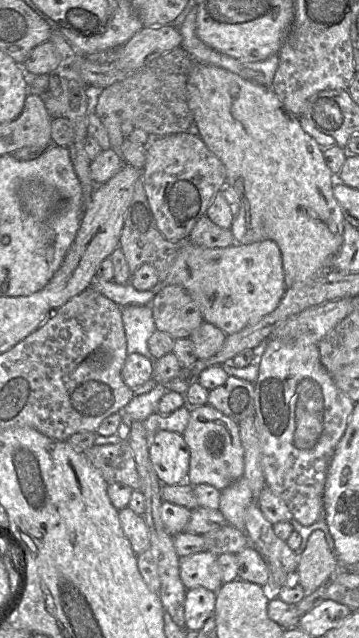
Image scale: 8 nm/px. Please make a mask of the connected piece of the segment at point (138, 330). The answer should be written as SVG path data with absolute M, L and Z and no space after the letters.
M150 304L128 305L121 308L121 313L128 355L137 353L152 358L147 343L156 328Z

